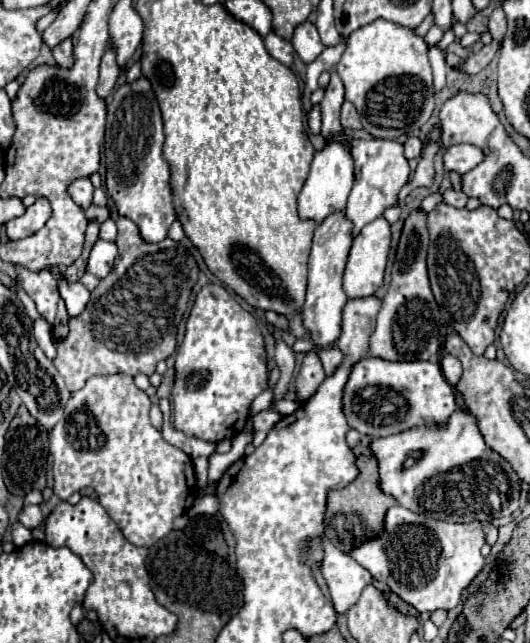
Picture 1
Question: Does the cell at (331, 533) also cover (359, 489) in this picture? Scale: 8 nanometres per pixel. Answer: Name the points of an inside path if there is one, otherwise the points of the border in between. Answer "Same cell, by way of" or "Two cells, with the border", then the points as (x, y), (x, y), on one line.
Same cell, by way of (328, 516)

